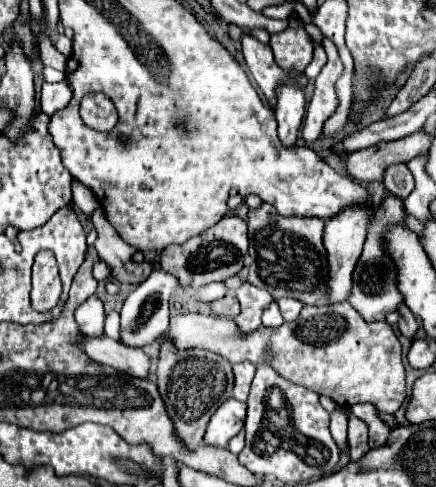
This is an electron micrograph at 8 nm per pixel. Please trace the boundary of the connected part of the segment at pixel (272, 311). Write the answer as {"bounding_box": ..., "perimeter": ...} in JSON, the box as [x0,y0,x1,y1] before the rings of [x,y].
{"bounding_box":[263,302,283,328],"perimeter":[[[273,302],[273,304],[269,304],[269,306],[265,308],[265,312],[263,312],[263,326],[275,328],[275,326],[279,326],[279,324],[283,324],[283,316],[281,316],[281,312],[279,312],[279,306]]]}

